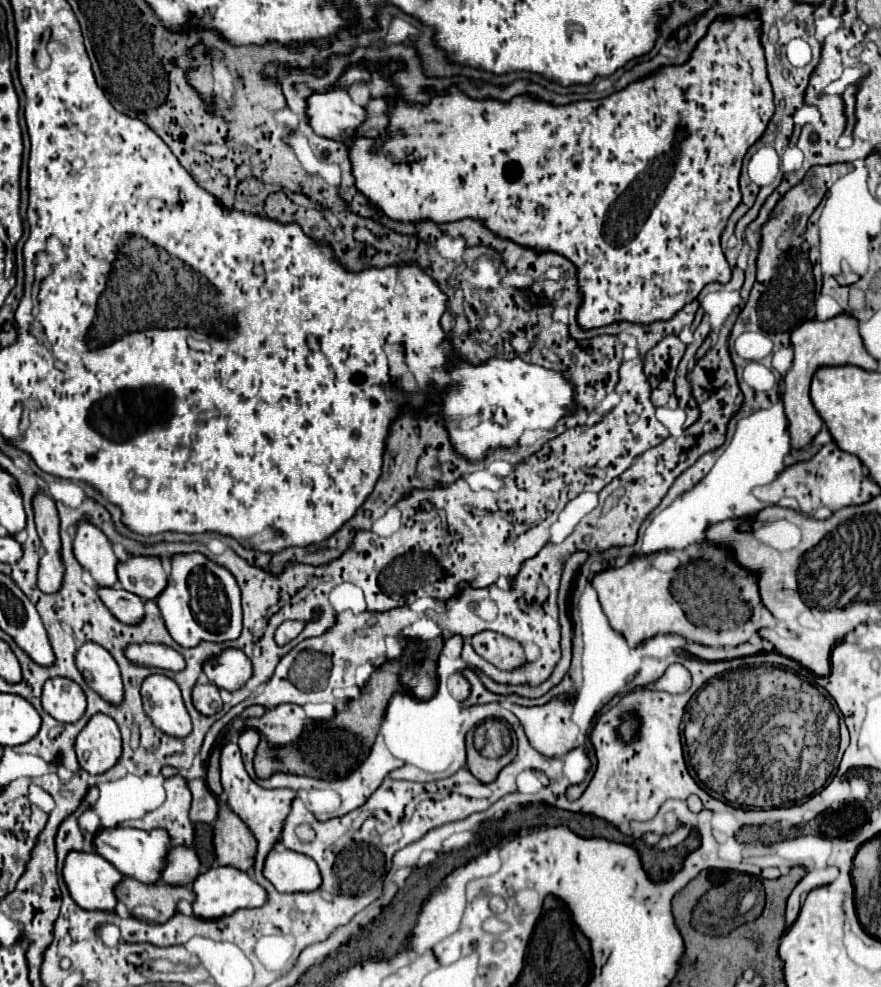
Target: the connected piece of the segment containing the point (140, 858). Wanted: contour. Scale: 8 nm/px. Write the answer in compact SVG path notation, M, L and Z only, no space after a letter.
M104 827L94 835L94 849L98 855L108 859L124 877L138 879L142 883L156 883L160 881L160 871L164 865L164 857L170 849L168 833L162 829L142 831L142 829L130 829L130 827L110 827L104 831Z

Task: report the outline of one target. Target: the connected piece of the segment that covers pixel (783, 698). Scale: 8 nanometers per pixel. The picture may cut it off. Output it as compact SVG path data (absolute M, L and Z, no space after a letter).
M762 665L762 667L748 667L748 669L736 669L736 671L730 671L730 673L724 673L724 675L718 675L714 679L710 679L702 689L700 693L694 695L694 699L690 701L690 723L684 727L684 737L686 737L686 744L683 742L683 751L687 768L691 776L700 785L710 787L712 791L709 794L717 796L716 793L720 793L720 799L724 801L730 801L732 805L740 805L740 807L760 807L760 809L772 809L772 807L788 807L790 803L802 803L802 799L818 793L830 779L830 775L834 773L834 757L836 757L835 764L839 764L841 758L850 743L850 735L846 724L844 723L843 716L837 710L834 711L832 703L826 699L824 693L820 693L820 701L814 701L814 685L810 687L812 689L812 707L808 705L806 701L806 695L802 697L802 691L808 693L810 685L806 685L798 675L794 675L792 671L786 671L786 669L780 669L780 667L772 667L772 665Z

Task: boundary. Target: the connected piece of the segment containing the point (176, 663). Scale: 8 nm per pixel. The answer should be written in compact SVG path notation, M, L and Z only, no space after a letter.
M140 643L126 647L126 657L132 663L148 665L148 667L162 667L170 671L180 671L186 663L184 657L166 645L154 645L154 643Z

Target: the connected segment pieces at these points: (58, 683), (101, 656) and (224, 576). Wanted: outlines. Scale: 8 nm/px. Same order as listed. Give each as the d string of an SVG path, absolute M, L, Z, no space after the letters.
M52 677L44 683L42 707L56 721L74 723L86 709L86 697L78 683L64 677Z
M82 643L76 649L76 667L86 685L110 703L122 701L122 679L112 655L98 643Z
M202 553L172 555L168 587L164 587L160 599L156 599L156 605L168 633L182 647L194 647L200 641L236 639L242 631L240 589L234 575Z

